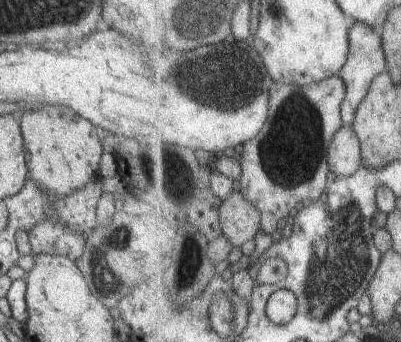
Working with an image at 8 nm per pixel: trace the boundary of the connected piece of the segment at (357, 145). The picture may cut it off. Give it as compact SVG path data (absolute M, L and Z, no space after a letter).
M343 126L331 145L334 176L353 177L364 166L364 145L354 127Z

